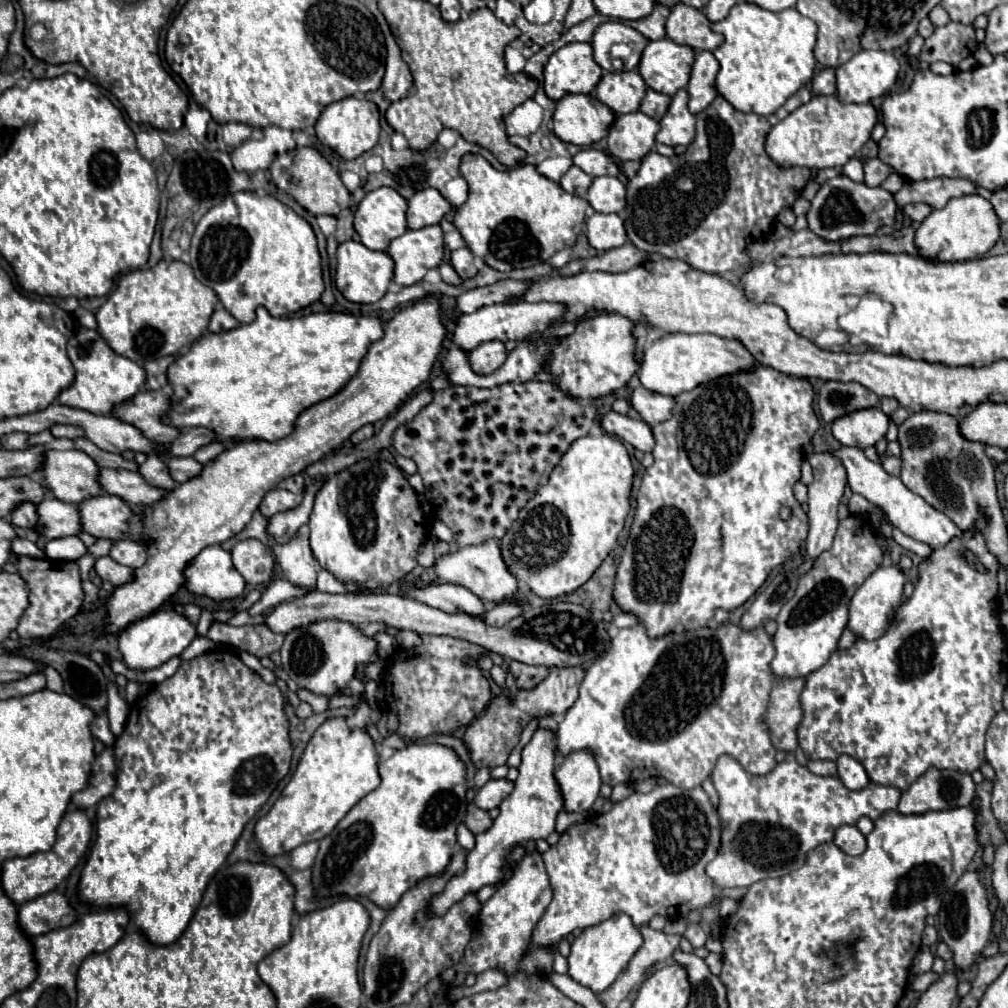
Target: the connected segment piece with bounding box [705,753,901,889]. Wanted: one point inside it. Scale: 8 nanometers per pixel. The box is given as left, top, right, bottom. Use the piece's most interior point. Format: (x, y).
(768, 822)

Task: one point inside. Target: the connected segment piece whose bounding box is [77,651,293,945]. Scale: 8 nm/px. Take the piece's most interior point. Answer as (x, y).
(201, 752)

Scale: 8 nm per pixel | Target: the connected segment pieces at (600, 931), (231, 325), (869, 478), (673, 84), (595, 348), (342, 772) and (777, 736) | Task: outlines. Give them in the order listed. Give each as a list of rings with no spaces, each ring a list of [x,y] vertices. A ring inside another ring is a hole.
[[[619,913],[599,925],[583,929],[581,935],[575,937],[575,941],[571,943],[571,953],[567,957],[567,963],[569,963],[567,975],[575,979],[579,985],[599,995],[621,975],[621,971],[627,967],[629,959],[635,955],[641,943],[643,943],[643,937],[639,929],[633,925],[633,921],[629,919],[629,915]]]
[[[221,305],[215,309],[215,313],[211,315],[211,321],[209,321],[209,331],[211,333],[221,333],[221,331],[229,331],[229,329],[235,329],[239,325],[239,321],[229,313],[225,311]]]
[[[839,447],[839,449],[829,449],[829,453],[833,457],[837,457],[841,461],[841,465],[845,467],[847,471],[847,485],[853,489],[853,493],[859,493],[863,495],[867,501],[871,501],[873,505],[877,505],[887,517],[889,521],[893,523],[893,527],[901,529],[905,535],[913,537],[915,541],[921,541],[921,543],[927,543],[931,545],[933,549],[941,549],[945,547],[951,539],[955,537],[961,537],[963,531],[957,529],[957,525],[947,517],[943,515],[941,511],[933,509],[929,503],[925,503],[925,499],[921,499],[919,495],[911,493],[899,477],[893,477],[889,475],[881,463],[873,463],[869,461],[861,449],[855,449],[855,447]]]
[[[663,37],[647,43],[637,71],[653,91],[673,97],[679,89],[687,87],[693,57],[695,51],[691,47],[677,45],[669,37]]]
[[[617,313],[599,315],[587,321],[581,321],[573,335],[561,339],[555,345],[553,359],[547,363],[547,371],[553,373],[555,385],[567,391],[571,397],[591,399],[613,393],[615,389],[625,387],[631,377],[639,371],[639,361],[635,359],[635,333],[633,321]]]
[[[343,717],[327,719],[307,743],[281,797],[255,825],[255,841],[259,843],[261,853],[275,857],[289,853],[303,843],[327,837],[351,807],[355,807],[359,799],[371,793],[379,783],[381,777],[377,771],[375,743],[367,731],[351,731]]]
[[[783,679],[777,687],[771,689],[769,705],[765,711],[765,725],[769,729],[769,737],[775,749],[779,751],[795,751],[797,749],[797,725],[801,721],[801,705],[799,695],[803,691],[805,679]]]

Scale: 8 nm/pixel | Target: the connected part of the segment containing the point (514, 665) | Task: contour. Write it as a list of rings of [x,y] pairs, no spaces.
[[[511,661],[509,663],[509,673],[515,677],[515,683],[517,683],[519,689],[533,689],[533,687],[537,687],[537,683],[547,679],[549,669],[547,667],[533,667],[533,665]]]

